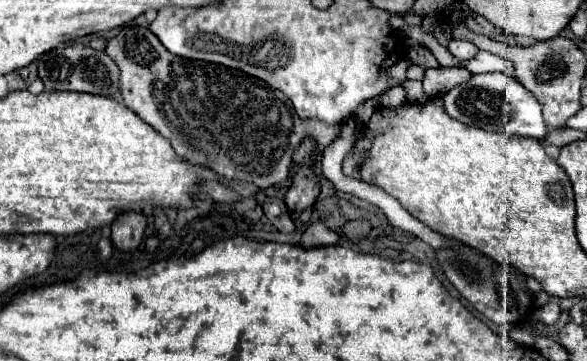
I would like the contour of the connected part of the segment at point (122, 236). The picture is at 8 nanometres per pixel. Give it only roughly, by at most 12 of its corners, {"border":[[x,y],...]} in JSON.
{"border":[[129,211],[111,225],[111,243],[119,251],[135,251],[147,219]]}

